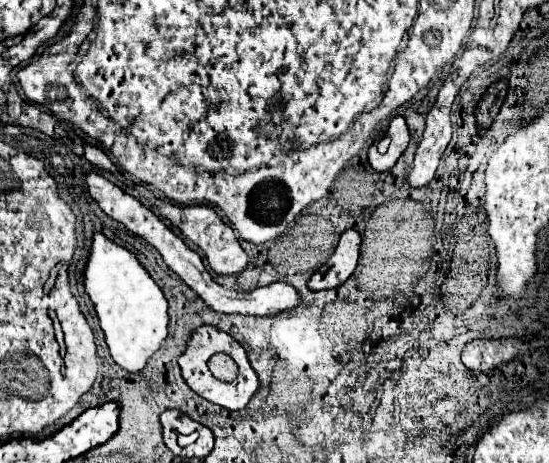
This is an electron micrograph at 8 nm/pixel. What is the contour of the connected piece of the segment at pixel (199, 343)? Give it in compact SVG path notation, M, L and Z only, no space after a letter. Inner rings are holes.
M203 325L199 327L189 343L187 343L187 349L185 353L179 357L179 367L181 367L181 375L185 379L185 383L197 393L201 395L203 399L219 405L219 407L225 407L229 411L239 411L239 409L245 409L249 399L255 395L255 391L259 389L259 379L257 379L257 373L253 371L253 367L249 365L249 359L247 359L247 353L245 349L225 331L213 327L213 325ZM215 353L227 353L233 357L233 361L239 365L239 375L237 379L233 379L231 383L225 383L225 381L219 381L211 375L211 371L207 369L207 359Z

